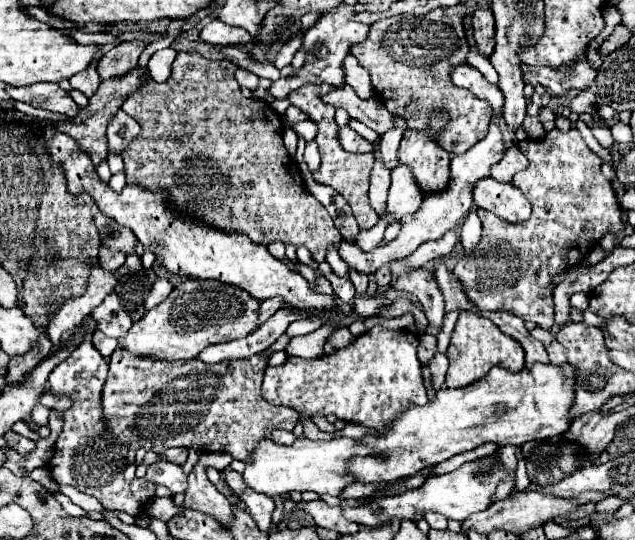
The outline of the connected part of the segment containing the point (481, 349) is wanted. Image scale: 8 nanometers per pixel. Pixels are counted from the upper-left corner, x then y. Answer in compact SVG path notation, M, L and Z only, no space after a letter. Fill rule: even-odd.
M471 311L459 313L459 321L447 349L447 357L449 357L449 371L445 381L447 387L467 387L477 379L483 379L495 365L507 371L519 371L523 369L525 363L523 347L517 345L513 337L507 337L489 319L479 317L477 313Z

